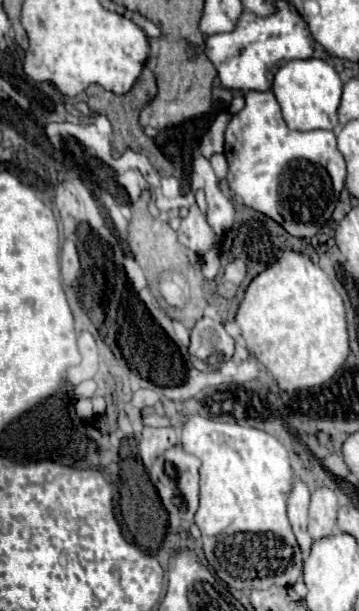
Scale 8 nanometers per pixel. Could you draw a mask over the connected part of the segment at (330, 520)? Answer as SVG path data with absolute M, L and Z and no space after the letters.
M328 487L316 489L310 501L310 525L308 525L310 537L322 539L332 535L336 529L336 513L338 513L338 499L334 491Z

